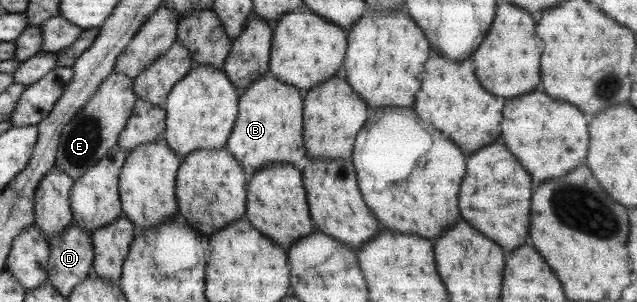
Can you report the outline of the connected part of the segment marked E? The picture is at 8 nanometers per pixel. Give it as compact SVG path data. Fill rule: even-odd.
M110 72L102 80L98 90L80 108L80 112L76 112L70 121L66 122L65 128L58 137L53 167L70 176L72 181L82 176L87 167L95 165L112 147L117 146L119 134L124 130L126 120L134 109L135 101L132 80L126 74Z

